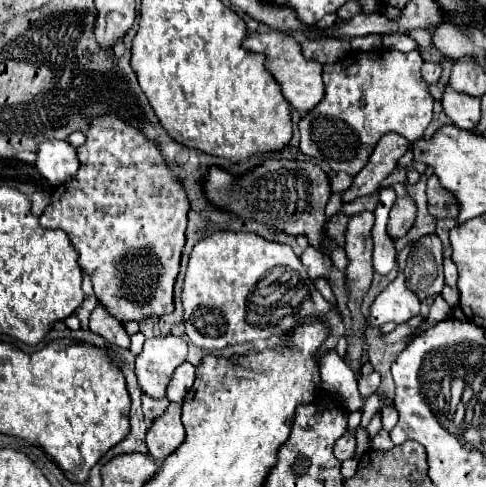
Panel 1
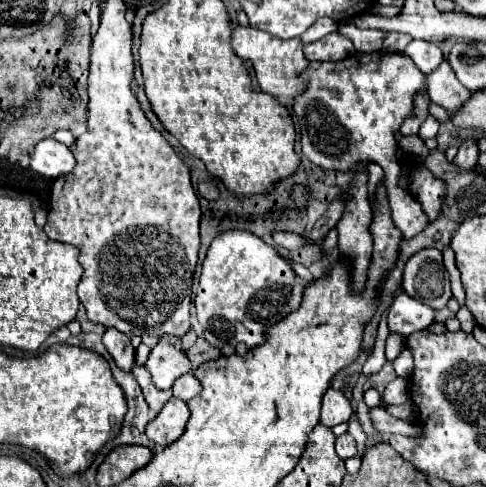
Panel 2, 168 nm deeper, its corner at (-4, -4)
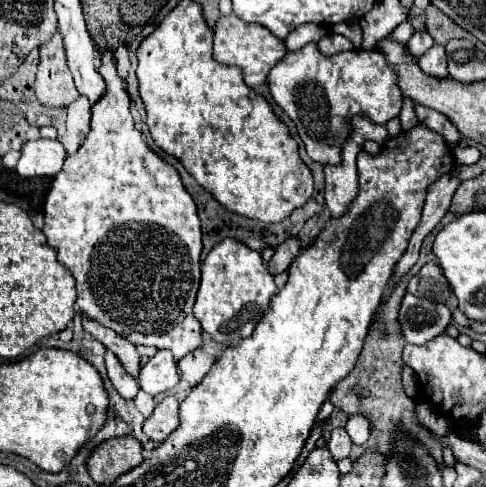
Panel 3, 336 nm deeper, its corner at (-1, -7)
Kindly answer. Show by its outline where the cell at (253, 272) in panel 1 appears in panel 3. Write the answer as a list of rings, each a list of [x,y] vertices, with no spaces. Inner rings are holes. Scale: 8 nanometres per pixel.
[[[224,239],[216,243],[202,261],[202,279],[194,303],[194,315],[214,341],[232,345],[234,341],[252,335],[256,323],[268,311],[270,299],[276,291],[278,287],[274,285],[274,277],[268,273],[258,251],[248,249],[236,239]]]

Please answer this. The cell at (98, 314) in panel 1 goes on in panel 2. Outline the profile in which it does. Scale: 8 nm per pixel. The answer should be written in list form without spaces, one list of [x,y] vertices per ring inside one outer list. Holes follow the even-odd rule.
[[[107,328],[103,334],[103,344],[105,344],[107,352],[111,352],[111,356],[119,364],[119,368],[125,368],[127,372],[133,368],[135,350],[133,350],[129,338],[123,336],[123,332],[117,332],[115,328]]]

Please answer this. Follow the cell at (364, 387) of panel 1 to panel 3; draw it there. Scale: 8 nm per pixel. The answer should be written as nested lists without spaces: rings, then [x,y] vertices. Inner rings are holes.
[[[348,419],[344,429],[348,431],[354,445],[364,445],[368,441],[368,437],[370,437],[368,423],[364,423],[364,419]]]

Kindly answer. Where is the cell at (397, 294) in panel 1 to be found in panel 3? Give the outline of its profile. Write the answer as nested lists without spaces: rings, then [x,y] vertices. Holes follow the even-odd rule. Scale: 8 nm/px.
[[[406,293],[400,307],[400,325],[408,343],[428,343],[436,335],[444,333],[452,321],[452,311],[446,303],[414,297]]]

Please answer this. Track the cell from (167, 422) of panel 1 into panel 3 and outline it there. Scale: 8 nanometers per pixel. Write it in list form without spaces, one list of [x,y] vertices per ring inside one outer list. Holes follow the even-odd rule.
[[[168,395],[156,405],[154,413],[144,421],[144,433],[152,441],[162,443],[176,427],[178,427],[178,399],[174,395]]]

